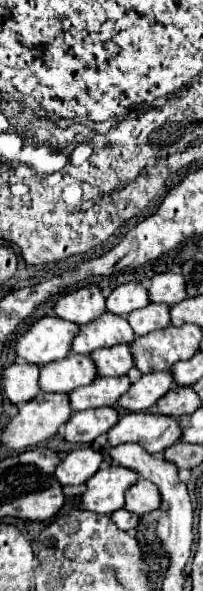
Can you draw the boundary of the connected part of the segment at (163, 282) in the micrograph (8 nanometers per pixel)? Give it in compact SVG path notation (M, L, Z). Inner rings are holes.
M176 272L156 274L150 280L148 292L150 292L150 302L162 302L162 304L174 306L186 298L184 278L182 278L182 274L176 274Z

